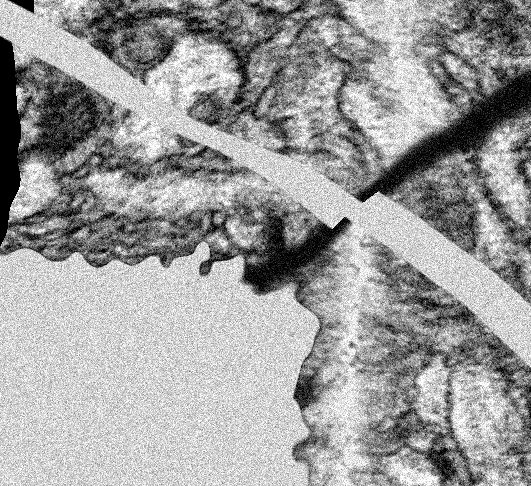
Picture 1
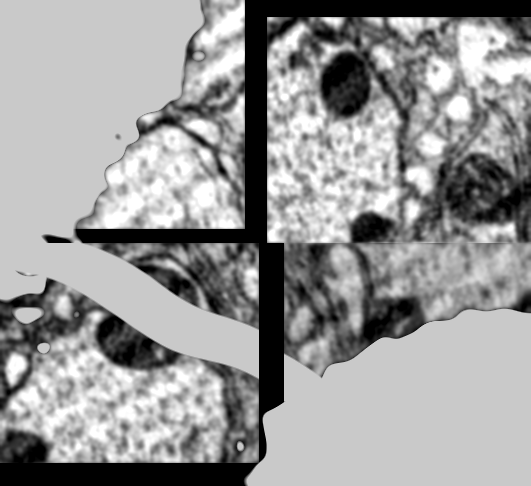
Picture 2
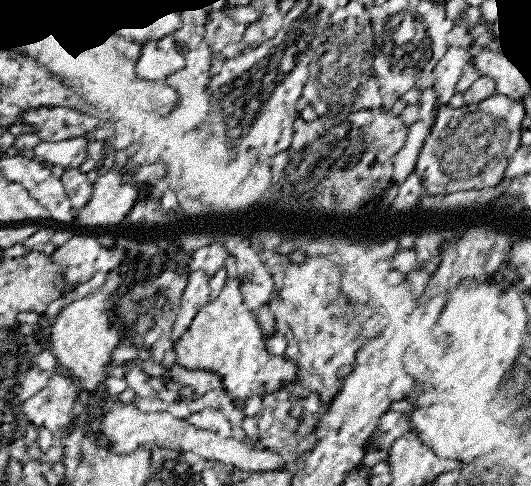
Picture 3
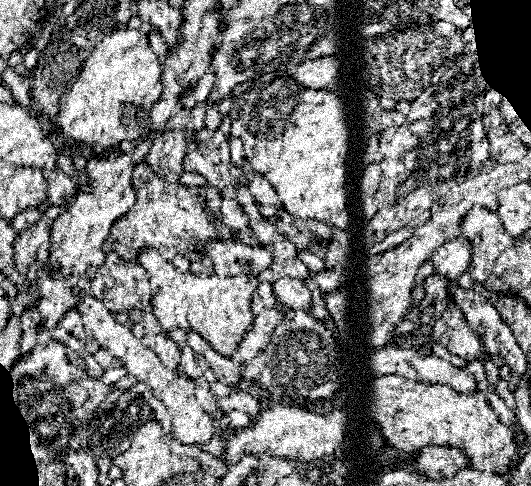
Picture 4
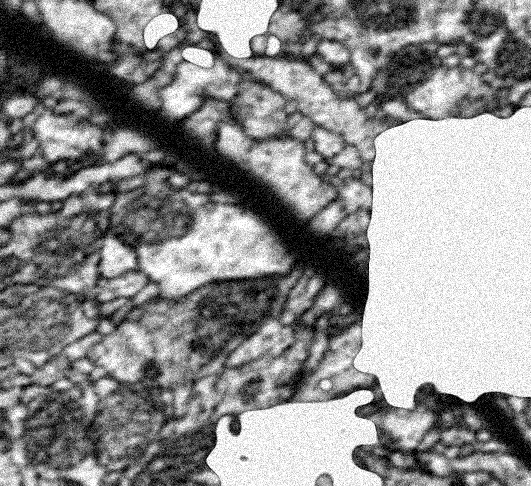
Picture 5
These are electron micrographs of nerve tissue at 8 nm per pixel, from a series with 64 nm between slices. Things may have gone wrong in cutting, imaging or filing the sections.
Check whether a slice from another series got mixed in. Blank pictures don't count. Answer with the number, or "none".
2

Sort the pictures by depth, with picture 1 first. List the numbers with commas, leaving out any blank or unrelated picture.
1, 5, 4, 3

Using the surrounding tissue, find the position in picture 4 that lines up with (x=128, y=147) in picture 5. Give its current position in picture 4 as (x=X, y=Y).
(x=192, y=91)

